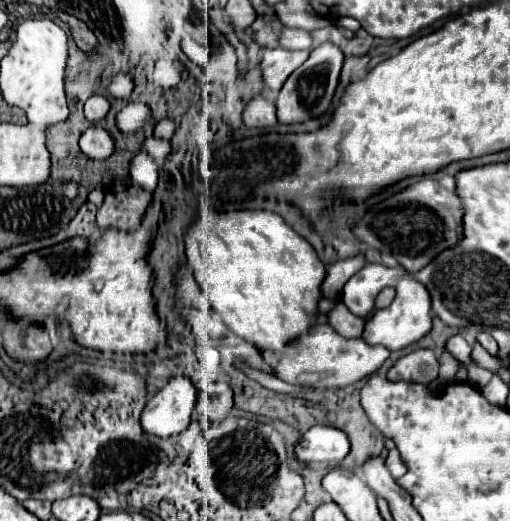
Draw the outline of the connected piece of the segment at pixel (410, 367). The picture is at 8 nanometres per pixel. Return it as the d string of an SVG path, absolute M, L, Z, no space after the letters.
M419 349L401 357L387 373L391 381L411 381L411 383L431 383L439 377L439 359L431 349Z

